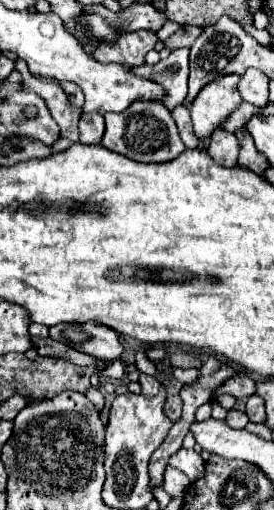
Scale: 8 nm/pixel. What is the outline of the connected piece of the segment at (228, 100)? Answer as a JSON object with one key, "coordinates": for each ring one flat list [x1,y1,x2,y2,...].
{"coordinates":[[238,75,218,77,196,95,190,113,194,131,200,139,210,137,214,129,218,129,220,123,242,103,242,97,236,89,238,79]]}

